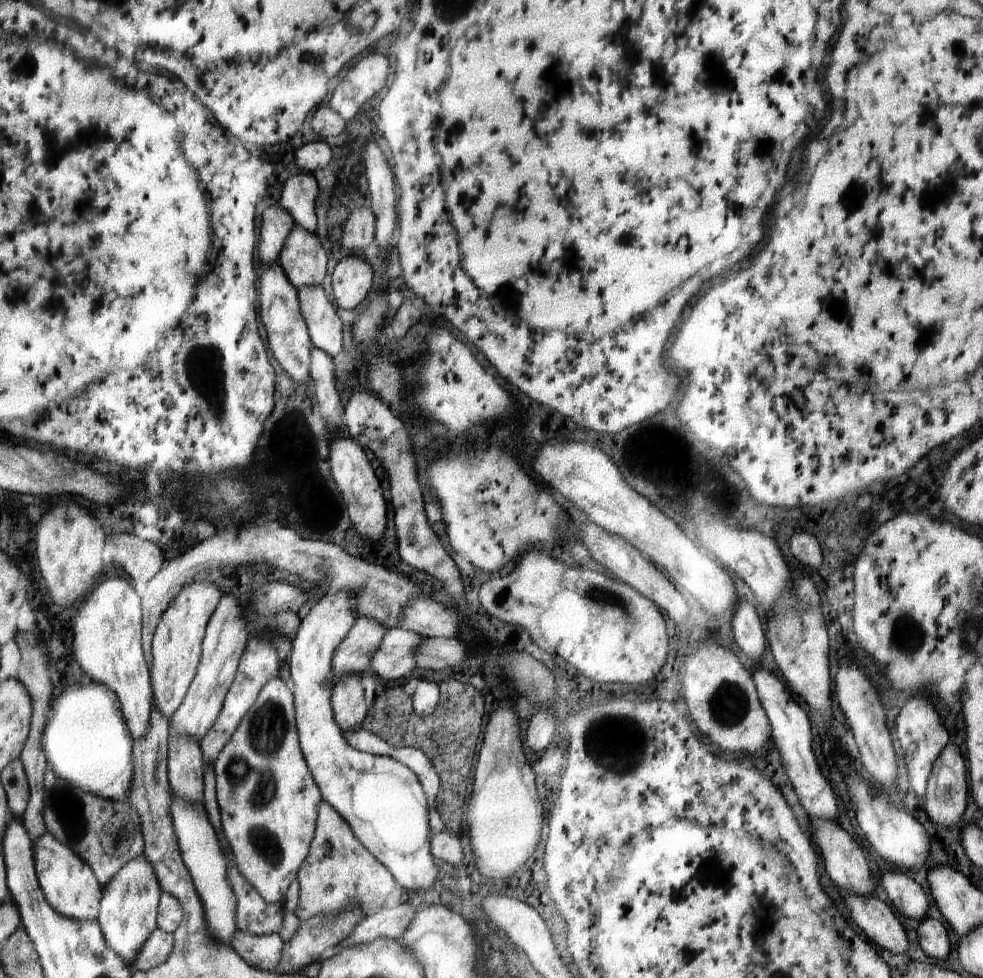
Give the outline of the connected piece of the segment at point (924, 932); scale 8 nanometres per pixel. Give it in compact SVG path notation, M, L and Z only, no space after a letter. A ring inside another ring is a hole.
M923 918L918 924L918 942L922 946L922 950L932 956L932 958L940 958L944 960L950 952L953 950L954 944L950 942L952 940L952 932L950 932L950 938L948 938L948 932L944 928L942 922L938 920L932 920L932 918Z

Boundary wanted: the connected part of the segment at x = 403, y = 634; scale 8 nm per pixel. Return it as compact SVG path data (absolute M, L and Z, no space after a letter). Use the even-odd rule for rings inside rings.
M402 625L389 627L371 660L371 669L382 683L407 677L417 666L415 654L423 644L416 631Z

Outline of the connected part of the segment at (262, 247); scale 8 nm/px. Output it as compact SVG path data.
M278 202L275 205L265 207L262 211L260 240L258 240L256 256L258 256L258 263L274 265L278 262L277 258L282 250L284 240L296 222Z

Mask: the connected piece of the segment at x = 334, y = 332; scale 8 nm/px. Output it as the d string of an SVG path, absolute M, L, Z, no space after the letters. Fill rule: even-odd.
M321 284L301 286L299 302L312 342L334 358L343 349L342 321L326 291Z

